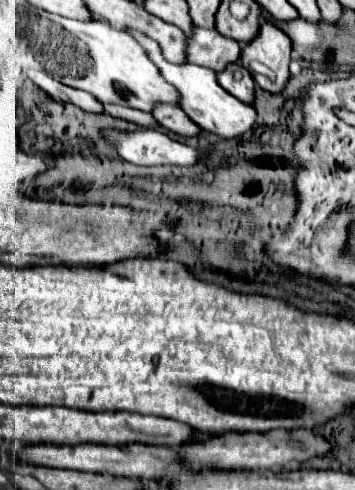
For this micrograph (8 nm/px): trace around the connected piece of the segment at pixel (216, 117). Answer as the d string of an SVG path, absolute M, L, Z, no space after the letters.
M126 30L132 38L138 40L138 44L146 50L146 54L150 56L150 60L156 64L156 68L162 72L164 80L168 84L172 84L176 88L176 92L180 94L180 108L186 112L186 116L198 124L202 130L208 130L208 132L214 132L218 136L224 136L224 138L234 138L234 136L240 136L244 134L246 130L252 128L254 120L256 120L256 110L250 106L250 104L244 104L242 100L234 98L230 92L226 92L218 80L216 80L216 74L210 70L210 68L204 68L204 66L198 66L198 64L170 64L164 56L162 56L162 50L158 48L156 40L150 40L150 36L146 36L144 32L138 32L138 30Z

